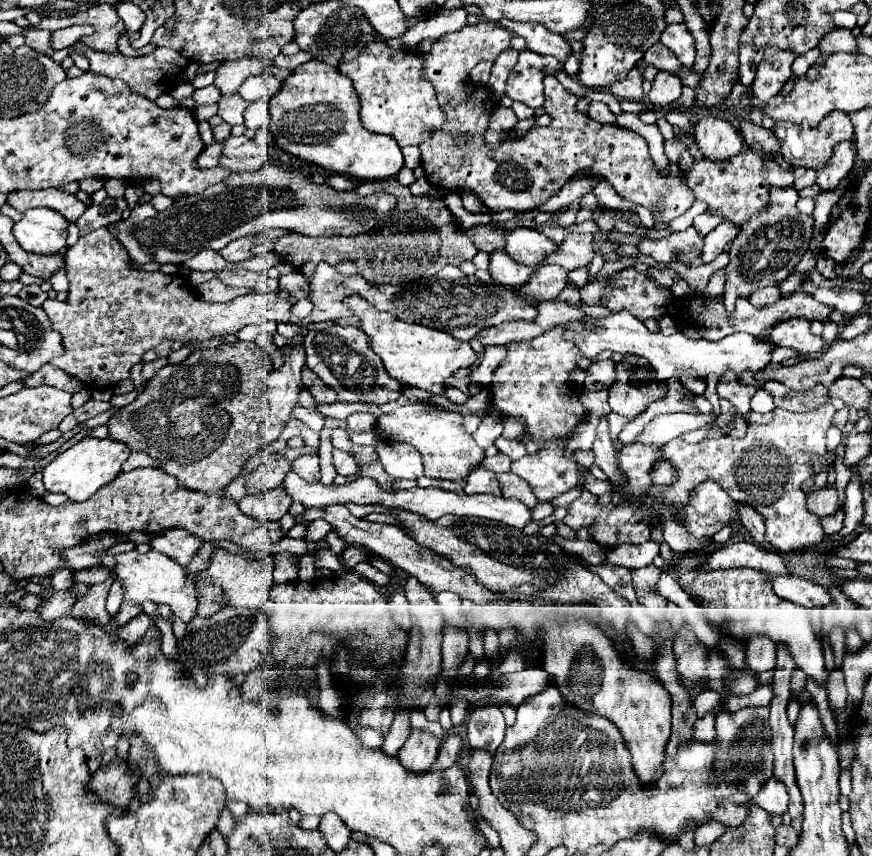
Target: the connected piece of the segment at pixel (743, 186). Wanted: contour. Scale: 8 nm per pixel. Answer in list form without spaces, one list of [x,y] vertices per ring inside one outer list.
[[[745,149],[737,157],[721,163],[713,163],[707,159],[695,161],[687,175],[687,181],[695,197],[709,203],[709,213],[743,225],[751,215],[759,213],[769,203],[769,189],[763,171],[763,157],[753,149]]]

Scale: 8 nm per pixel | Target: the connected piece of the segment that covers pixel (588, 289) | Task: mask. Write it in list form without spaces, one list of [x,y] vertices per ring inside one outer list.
[[[601,279],[601,281],[581,287],[581,301],[587,305],[603,305],[605,287],[607,287],[607,279]]]

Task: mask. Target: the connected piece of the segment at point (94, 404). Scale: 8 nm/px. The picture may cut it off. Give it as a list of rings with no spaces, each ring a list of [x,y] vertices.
[[[89,399],[83,407],[75,409],[73,413],[75,413],[77,421],[79,421],[79,423],[83,423],[83,421],[87,421],[87,419],[91,419],[91,417],[95,417],[95,415],[99,415],[99,413],[107,411],[109,407],[111,407],[111,403],[107,403],[107,401],[95,401],[95,399]]]

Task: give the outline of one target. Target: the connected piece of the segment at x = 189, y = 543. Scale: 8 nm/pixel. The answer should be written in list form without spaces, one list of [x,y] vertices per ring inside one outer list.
[[[167,529],[159,535],[153,535],[151,549],[165,553],[167,557],[175,559],[179,565],[185,567],[191,561],[191,557],[197,553],[201,543],[203,539],[185,529]]]

